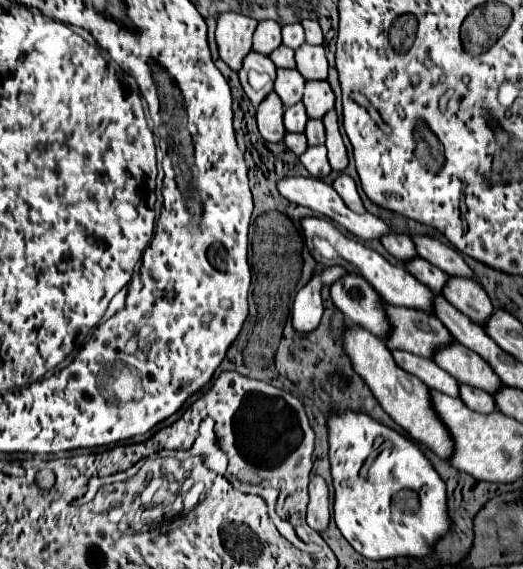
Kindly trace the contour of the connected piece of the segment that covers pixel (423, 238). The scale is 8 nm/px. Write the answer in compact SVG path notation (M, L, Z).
M411 235L411 241L415 243L415 251L421 259L425 259L431 265L439 267L447 275L465 275L465 277L477 279L475 273L463 261L461 253L457 253L455 249L443 245L441 241L437 241L429 235Z

